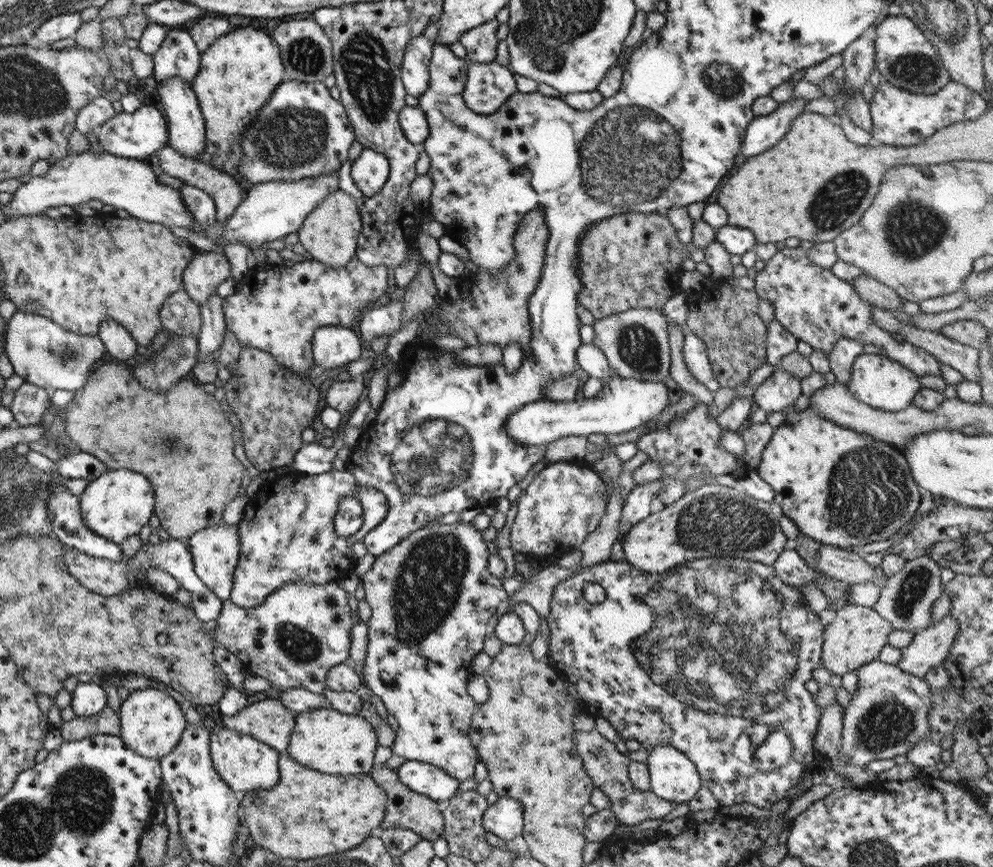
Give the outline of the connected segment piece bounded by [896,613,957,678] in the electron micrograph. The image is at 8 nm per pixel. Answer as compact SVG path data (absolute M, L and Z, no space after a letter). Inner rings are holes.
M947 613L929 628L914 633L911 642L900 648L901 658L897 660L897 667L906 674L923 678L929 669L941 665L955 636L957 621Z

